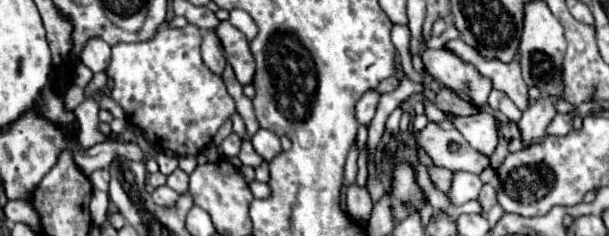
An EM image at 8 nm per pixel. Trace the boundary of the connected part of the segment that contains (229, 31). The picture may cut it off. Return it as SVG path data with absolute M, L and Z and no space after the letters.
M221 21L221 25L215 29L215 33L223 43L225 57L231 63L231 67L237 75L237 81L241 85L249 85L255 75L255 59L251 55L247 37L239 29L235 29L229 21Z

